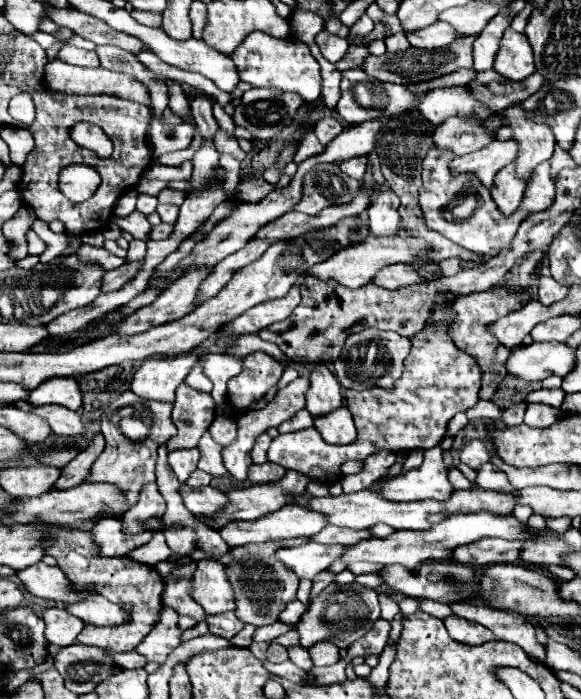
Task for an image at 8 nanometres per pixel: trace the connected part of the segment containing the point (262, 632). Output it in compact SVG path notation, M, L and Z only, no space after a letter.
M276 621L276 623L272 623L272 625L258 627L252 639L254 639L254 641L264 641L264 643L270 643L272 639L276 639L276 637L284 635L286 631L290 631L290 627L288 627L288 625L284 625L282 621Z

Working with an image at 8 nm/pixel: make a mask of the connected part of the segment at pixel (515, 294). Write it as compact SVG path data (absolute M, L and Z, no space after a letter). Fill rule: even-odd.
M496 285L488 291L478 291L478 293L472 293L472 295L466 295L466 297L458 297L454 301L454 313L456 313L456 319L454 323L450 325L450 335L452 339L456 341L456 345L460 349L464 349L466 353L474 355L478 359L478 365L482 367L482 389L480 389L480 399L492 399L494 393L498 391L502 379L506 377L506 361L508 361L508 355L510 355L510 349L504 347L490 331L488 327L508 315L510 311L514 309L520 309L524 307L528 301L532 299L532 293L524 287L510 287L510 285Z

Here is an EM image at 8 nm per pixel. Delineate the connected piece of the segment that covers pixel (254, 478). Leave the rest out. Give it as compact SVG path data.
M264 463L264 465L252 465L250 467L250 483L276 483L284 477L286 469L274 463Z

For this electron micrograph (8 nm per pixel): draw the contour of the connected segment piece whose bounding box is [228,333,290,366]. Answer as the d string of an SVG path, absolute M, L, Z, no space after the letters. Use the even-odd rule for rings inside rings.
M252 333L252 335L242 335L242 337L238 337L236 345L234 345L228 353L236 355L236 357L246 357L246 353L250 353L250 351L264 351L264 353L272 355L272 357L283 366L287 366L290 360L280 351L279 347L268 343L268 341L262 341L262 339L260 339L258 335L254 335L254 333Z

